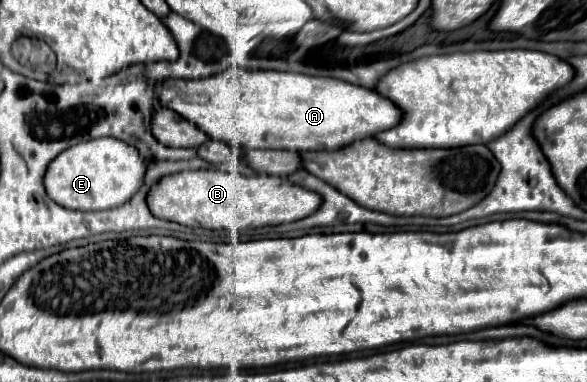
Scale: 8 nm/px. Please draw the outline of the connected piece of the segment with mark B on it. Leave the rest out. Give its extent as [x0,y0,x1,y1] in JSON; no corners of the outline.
[148,169,320,231]

